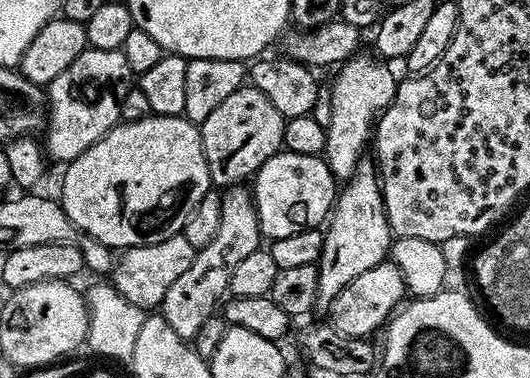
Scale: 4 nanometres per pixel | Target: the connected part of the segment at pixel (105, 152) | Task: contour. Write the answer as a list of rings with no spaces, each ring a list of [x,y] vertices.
[[[154,113],[147,115],[144,119],[132,119],[130,121],[120,122],[105,137],[98,139],[85,153],[78,155],[66,164],[63,175],[63,184],[59,187],[57,198],[62,205],[64,213],[69,217],[71,224],[75,226],[84,236],[96,239],[104,243],[106,247],[112,249],[126,249],[128,247],[144,247],[145,245],[157,245],[166,239],[172,239],[175,235],[182,232],[187,224],[187,218],[194,213],[196,207],[204,202],[207,190],[212,190],[213,184],[209,177],[209,165],[205,157],[205,149],[201,145],[201,133],[196,124],[191,123],[183,115],[156,115]]]

